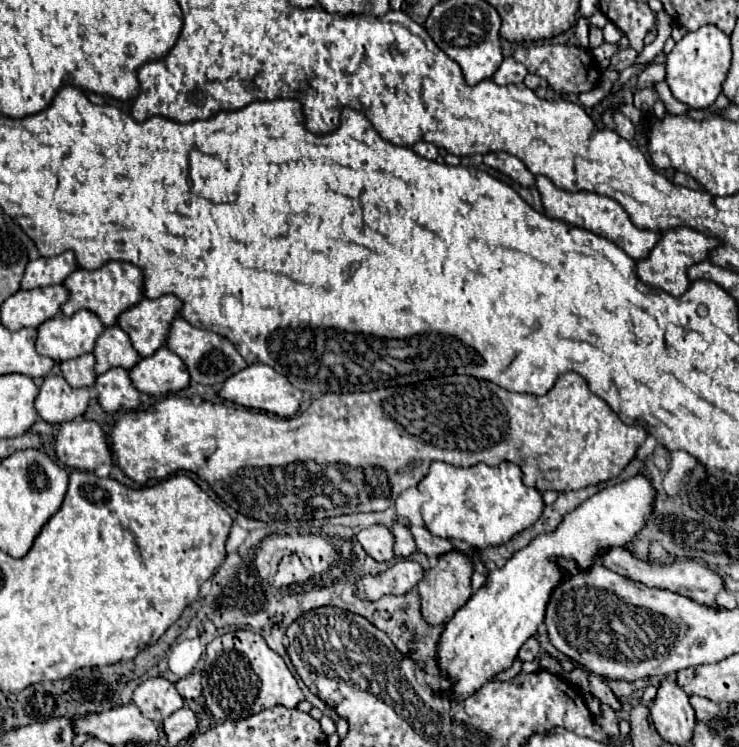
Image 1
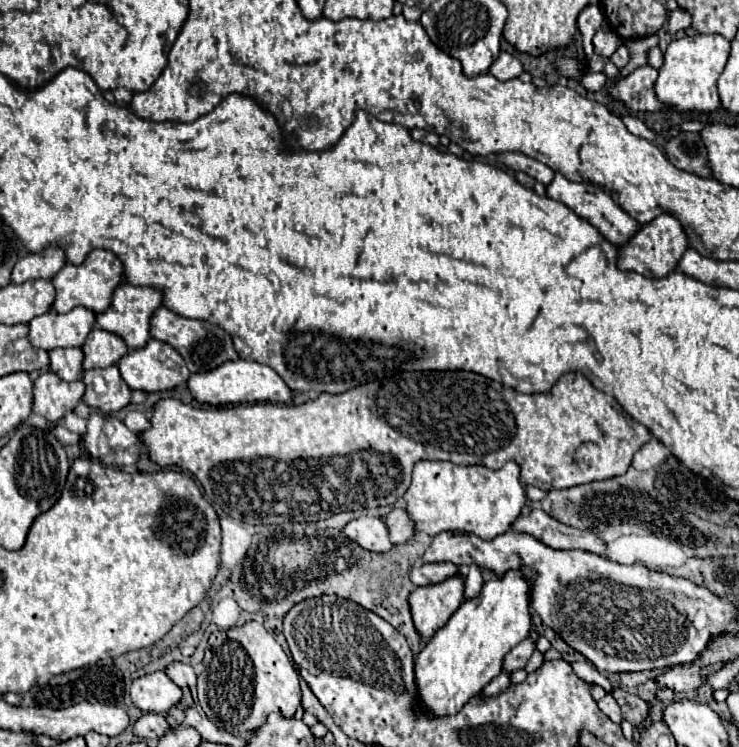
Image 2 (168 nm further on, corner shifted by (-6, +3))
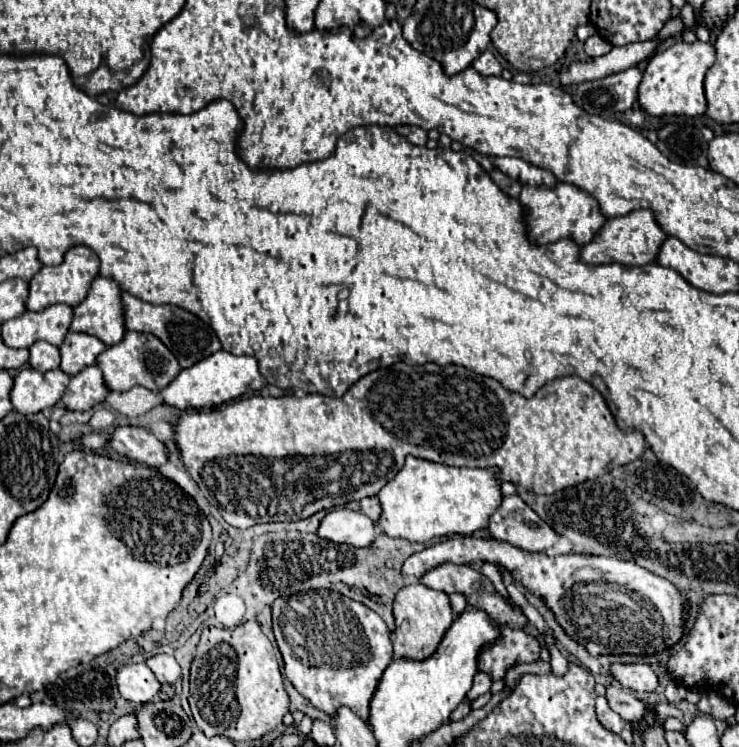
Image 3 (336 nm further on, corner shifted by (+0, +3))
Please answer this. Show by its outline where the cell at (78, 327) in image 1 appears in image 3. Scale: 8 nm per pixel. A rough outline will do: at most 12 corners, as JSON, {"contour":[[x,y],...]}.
{"contour":[[49,305],[1,323],[7,347],[59,347],[73,309]]}

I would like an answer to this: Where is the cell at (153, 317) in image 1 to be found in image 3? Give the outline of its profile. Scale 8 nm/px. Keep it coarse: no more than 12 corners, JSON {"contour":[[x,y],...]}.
{"contour":[[95,277],[69,331],[107,347],[125,335],[121,289]]}

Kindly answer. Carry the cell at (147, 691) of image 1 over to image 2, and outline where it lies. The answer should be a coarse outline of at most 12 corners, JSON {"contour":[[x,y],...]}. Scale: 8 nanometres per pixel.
{"contour":[[165,671],[139,677],[131,701],[147,713],[167,713],[181,689]]}

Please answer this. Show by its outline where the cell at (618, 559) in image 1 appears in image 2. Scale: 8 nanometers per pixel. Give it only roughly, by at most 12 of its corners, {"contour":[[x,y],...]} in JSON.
{"contour":[[539,509],[511,529],[529,533],[553,549],[607,555],[591,531],[563,525]]}

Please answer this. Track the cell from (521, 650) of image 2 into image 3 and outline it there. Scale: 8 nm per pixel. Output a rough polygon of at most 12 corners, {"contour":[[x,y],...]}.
{"contour":[[477,673],[465,701],[475,701],[491,687],[491,677]]}

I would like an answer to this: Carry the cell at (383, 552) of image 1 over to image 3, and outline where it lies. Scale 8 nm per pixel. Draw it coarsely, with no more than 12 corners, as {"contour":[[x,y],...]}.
{"contour":[[333,509],[317,535],[367,547],[375,523],[361,511]]}

